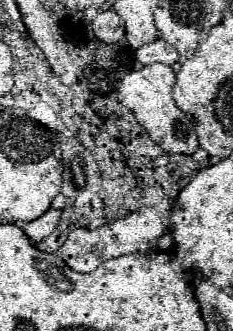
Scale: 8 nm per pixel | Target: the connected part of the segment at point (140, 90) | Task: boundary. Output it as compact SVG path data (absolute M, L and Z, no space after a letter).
M150 64L140 70L130 70L120 84L120 102L134 114L134 118L148 130L150 138L166 152L172 154L194 154L200 144L196 138L194 122L186 116L172 98L172 86L176 82L176 72L166 64Z

